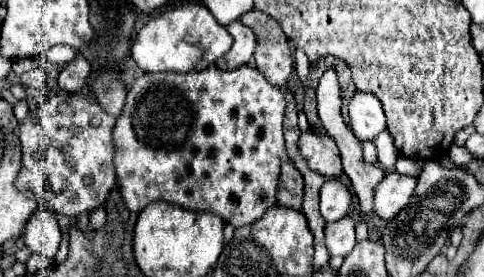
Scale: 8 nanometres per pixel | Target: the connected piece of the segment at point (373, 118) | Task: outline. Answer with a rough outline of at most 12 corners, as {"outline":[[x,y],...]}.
{"outline":[[358,91],[350,123],[360,141],[388,129],[380,101]]}

